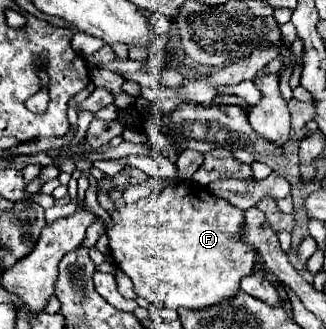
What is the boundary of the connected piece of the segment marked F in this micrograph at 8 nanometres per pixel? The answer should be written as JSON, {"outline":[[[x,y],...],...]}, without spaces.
{"outline":[[[181,181],[163,187],[155,197],[143,197],[135,203],[127,203],[111,213],[111,225],[107,229],[109,253],[113,263],[131,277],[137,297],[147,299],[153,305],[169,309],[203,309],[233,297],[239,291],[241,277],[249,275],[255,265],[255,247],[239,241],[239,229],[243,227],[243,211],[229,205],[225,199],[215,197],[207,187],[195,181]]]}

